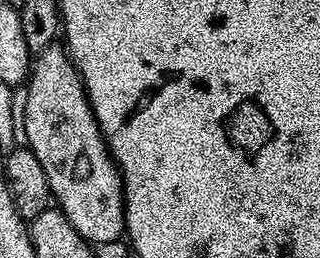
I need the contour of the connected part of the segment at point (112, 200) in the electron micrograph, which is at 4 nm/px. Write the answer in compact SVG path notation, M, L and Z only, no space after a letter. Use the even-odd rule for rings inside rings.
M61 45L48 46L33 55L25 90L26 103L20 106L20 130L24 138L26 134L25 145L44 167L57 209L68 216L72 228L87 242L119 241L126 229L122 173L106 146L74 61Z

